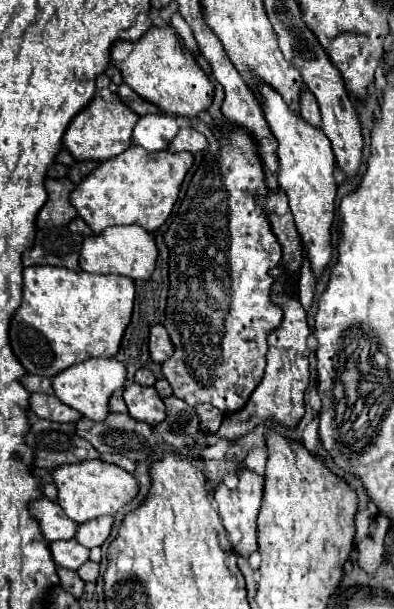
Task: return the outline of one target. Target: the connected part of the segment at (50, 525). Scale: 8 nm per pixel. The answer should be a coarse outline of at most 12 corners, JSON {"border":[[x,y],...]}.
{"border":[[41,496],[31,502],[49,542],[75,538],[79,524],[57,502]]}

